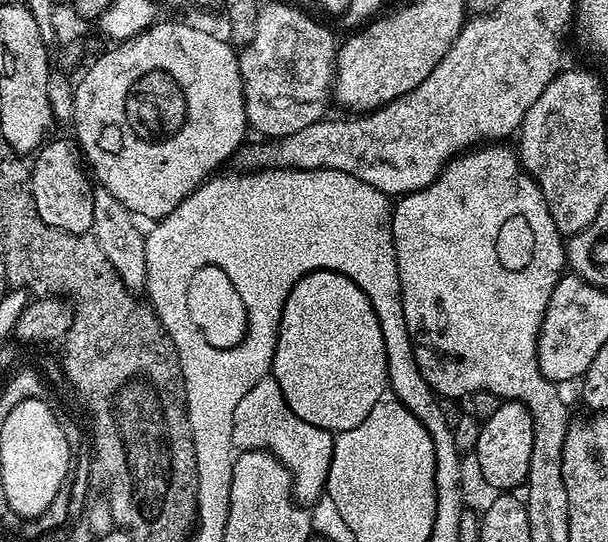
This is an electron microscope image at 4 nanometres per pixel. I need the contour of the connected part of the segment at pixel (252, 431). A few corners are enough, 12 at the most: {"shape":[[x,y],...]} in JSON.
{"shape":[[263,373],[235,403],[229,457],[271,447],[287,483],[317,511],[329,488],[335,429],[293,415]]}

